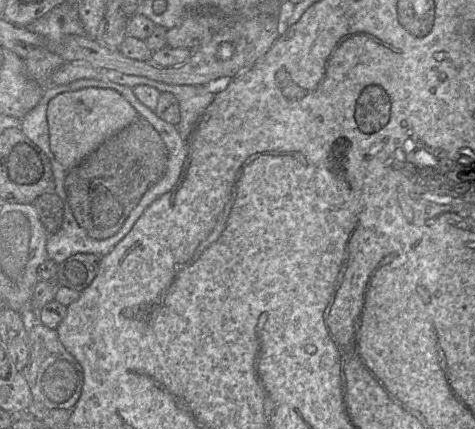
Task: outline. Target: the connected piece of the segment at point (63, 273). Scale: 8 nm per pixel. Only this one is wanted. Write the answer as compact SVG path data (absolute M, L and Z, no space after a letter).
M77 253L58 264L56 281L60 286L83 291L96 277L101 258L92 253Z

